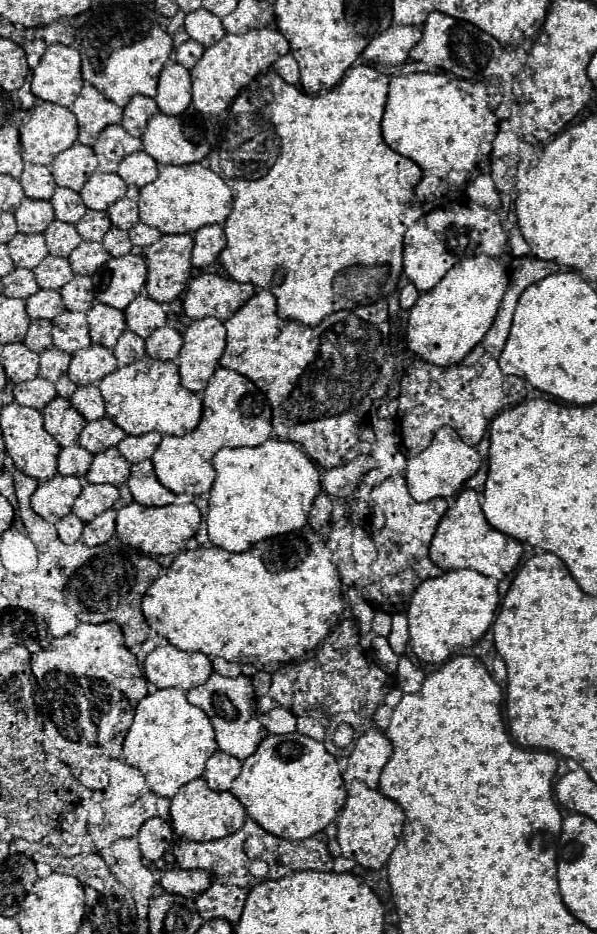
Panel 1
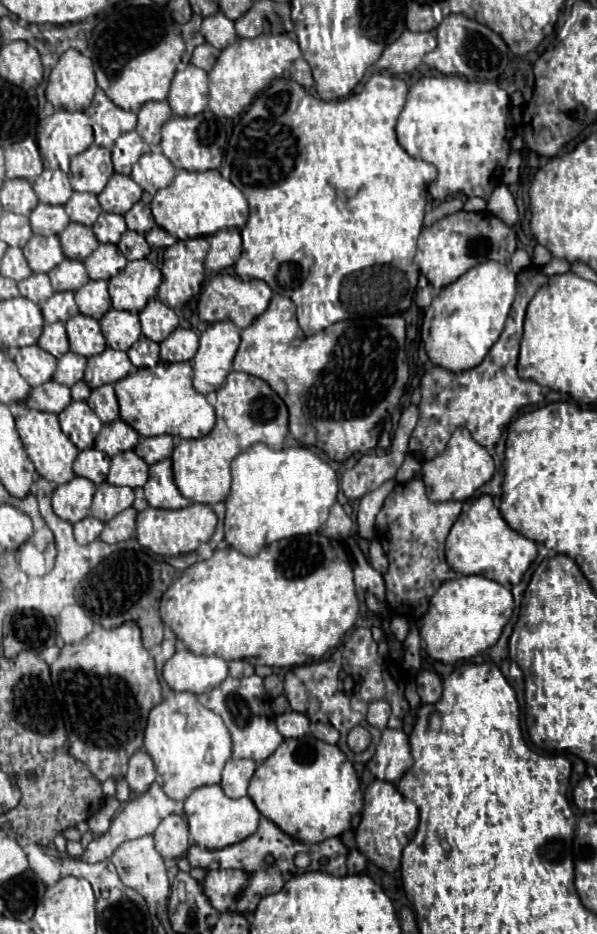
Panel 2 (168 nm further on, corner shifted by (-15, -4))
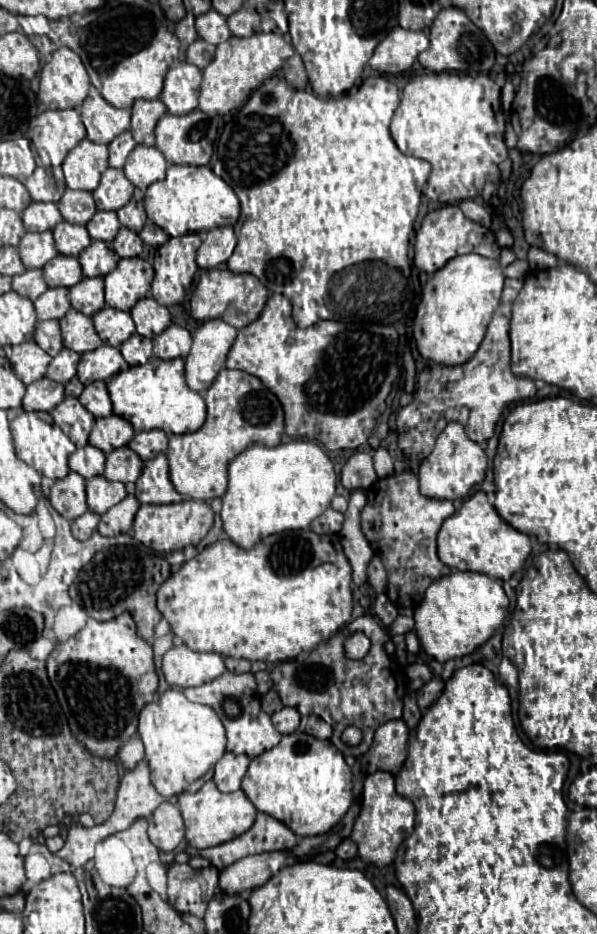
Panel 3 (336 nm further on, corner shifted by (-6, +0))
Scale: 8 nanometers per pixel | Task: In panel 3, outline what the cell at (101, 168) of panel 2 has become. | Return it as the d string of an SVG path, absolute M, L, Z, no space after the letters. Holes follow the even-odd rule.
M83 139L63 161L63 173L69 189L95 191L101 173L107 169L107 145Z

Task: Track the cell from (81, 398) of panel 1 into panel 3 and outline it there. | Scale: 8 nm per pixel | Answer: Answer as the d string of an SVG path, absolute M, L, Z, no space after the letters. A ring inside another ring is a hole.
M93 381L93 383L89 383L83 389L83 393L79 395L79 401L95 417L109 417L113 413L113 405L111 405L111 399L109 399L105 381Z

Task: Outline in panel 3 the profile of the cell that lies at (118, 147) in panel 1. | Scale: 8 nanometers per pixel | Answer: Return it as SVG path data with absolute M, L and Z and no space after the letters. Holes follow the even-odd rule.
M129 131L121 133L119 137L115 137L111 143L109 143L109 167L115 167L115 169L121 169L125 165L125 159L127 155L133 151L135 147L135 139Z

